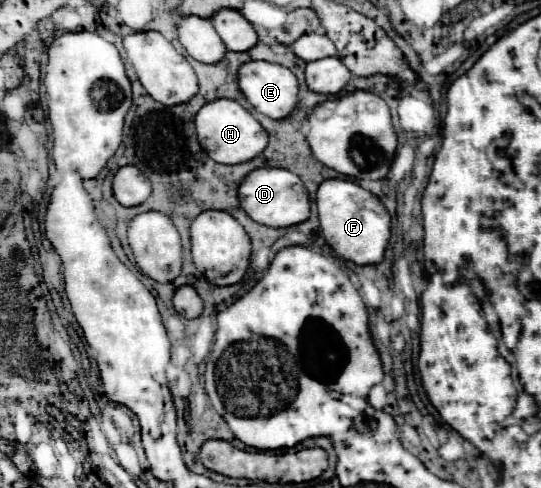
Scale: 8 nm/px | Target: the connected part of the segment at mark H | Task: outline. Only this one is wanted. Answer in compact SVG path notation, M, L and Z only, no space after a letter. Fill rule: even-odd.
M217 99L203 105L195 117L195 125L201 147L217 163L227 163L227 165L245 163L257 157L267 147L267 133L261 127L261 123L233 99Z

